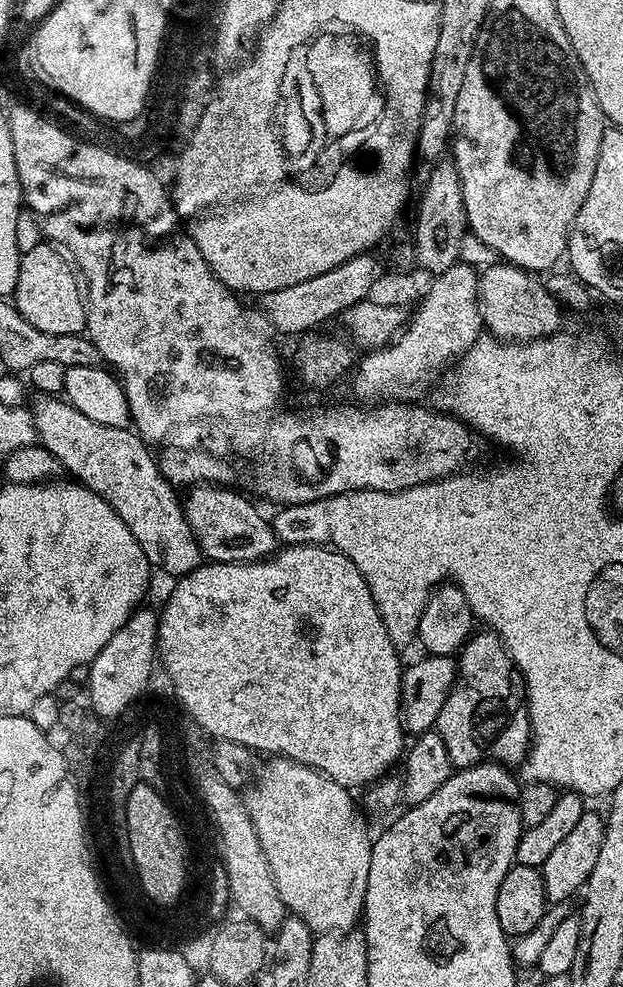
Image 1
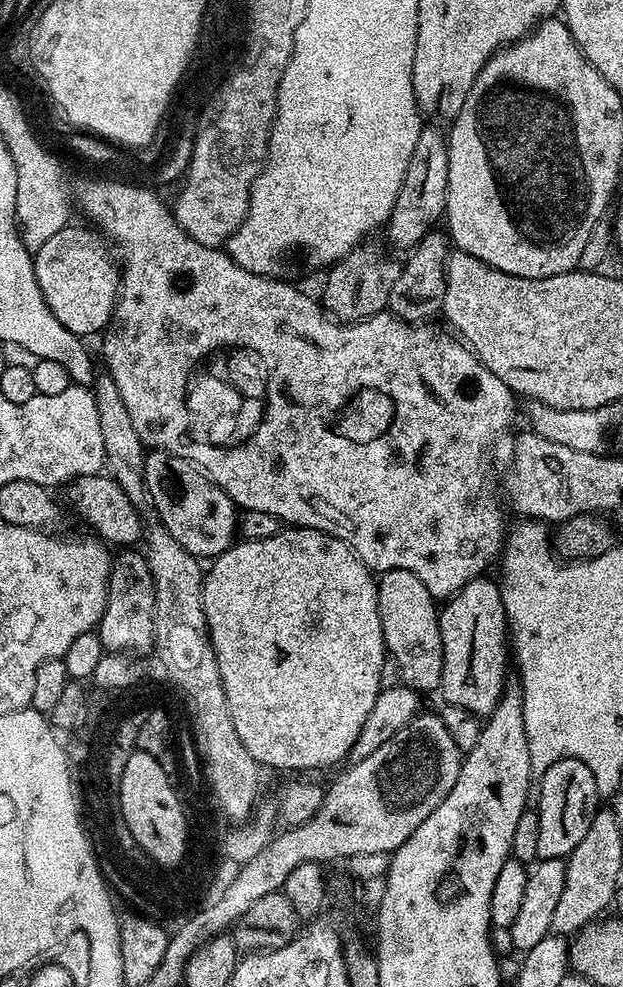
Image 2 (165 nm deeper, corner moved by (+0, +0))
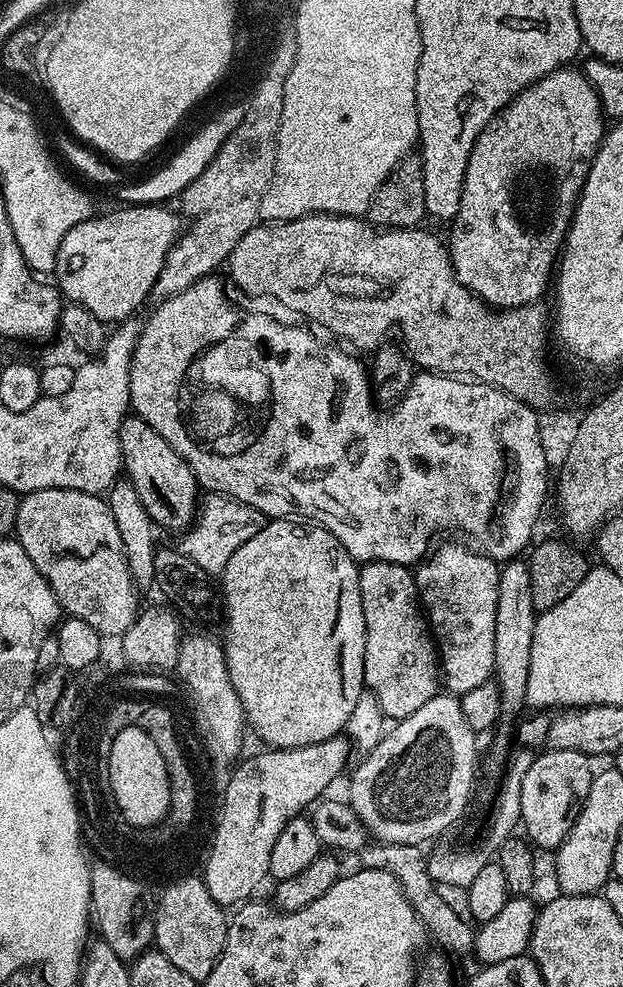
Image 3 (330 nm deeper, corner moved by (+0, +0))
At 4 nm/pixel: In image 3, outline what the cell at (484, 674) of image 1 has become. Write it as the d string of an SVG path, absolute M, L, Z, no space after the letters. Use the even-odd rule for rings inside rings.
M467 543L464 544L444 544L440 549L437 547L419 565L418 571L415 573L417 585L422 589L422 607L438 649L442 684L452 694L463 694L466 690L474 690L474 686L489 683L496 670L494 614L498 614L498 582L500 581L501 565L485 556L483 551L477 550Z

